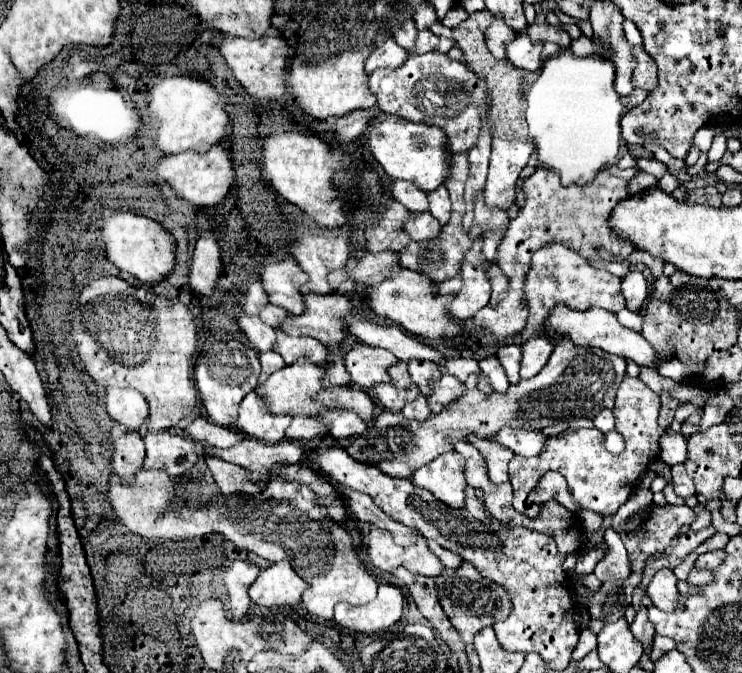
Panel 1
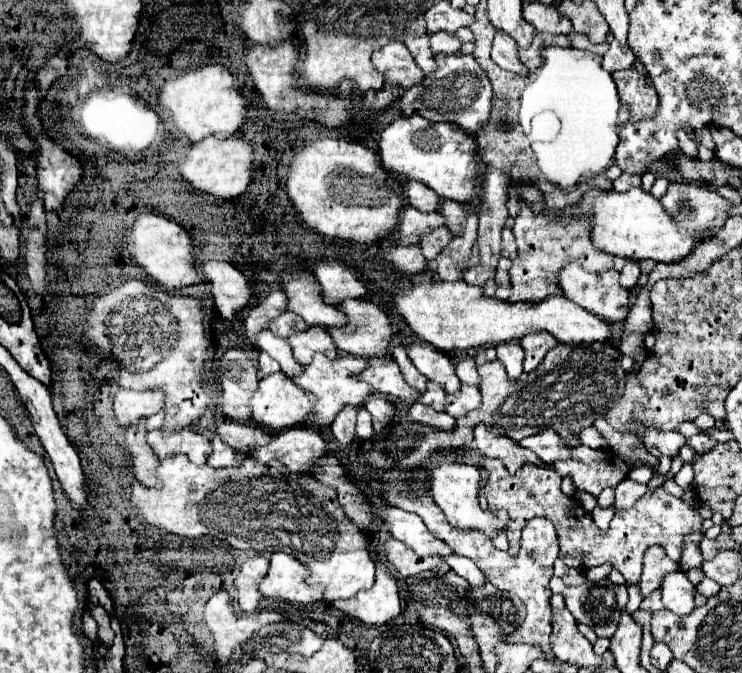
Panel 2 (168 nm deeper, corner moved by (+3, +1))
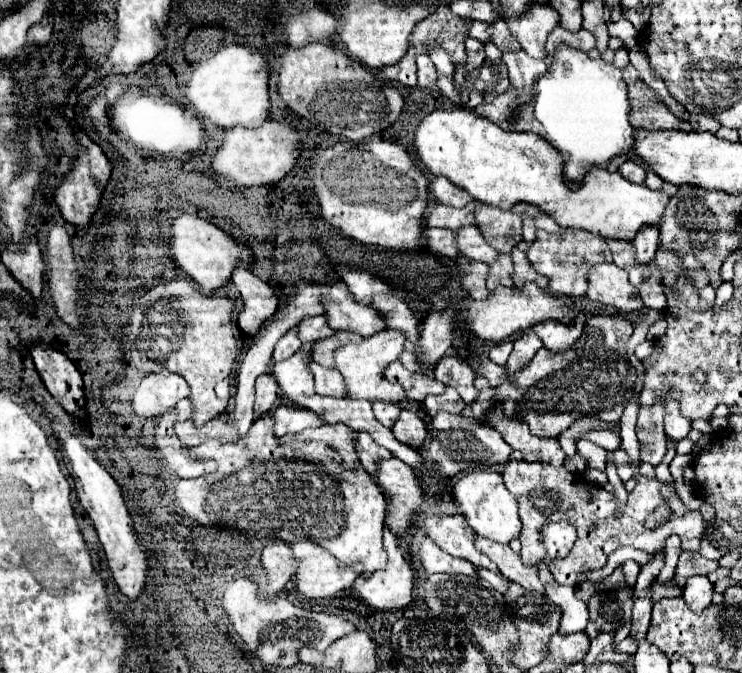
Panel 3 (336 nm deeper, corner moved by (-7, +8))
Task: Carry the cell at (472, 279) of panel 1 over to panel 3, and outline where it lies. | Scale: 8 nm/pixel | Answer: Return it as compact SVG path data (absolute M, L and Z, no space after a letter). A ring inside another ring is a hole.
M500 254L500 256L496 258L496 262L490 264L486 282L488 282L488 284L500 282L500 284L504 284L504 286L512 286L510 272L512 272L512 260L510 260L510 256L508 256L508 254Z

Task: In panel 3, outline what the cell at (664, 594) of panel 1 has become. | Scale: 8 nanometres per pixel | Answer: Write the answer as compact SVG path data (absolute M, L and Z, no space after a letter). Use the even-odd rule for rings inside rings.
M690 576L684 586L682 598L698 614L712 602L712 584L706 576Z

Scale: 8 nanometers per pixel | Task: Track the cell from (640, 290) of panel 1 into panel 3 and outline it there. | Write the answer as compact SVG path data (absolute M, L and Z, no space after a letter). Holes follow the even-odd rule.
M642 228L642 232L638 232L638 236L632 242L636 248L636 264L650 264L654 260L654 254L660 246L658 236L658 228Z

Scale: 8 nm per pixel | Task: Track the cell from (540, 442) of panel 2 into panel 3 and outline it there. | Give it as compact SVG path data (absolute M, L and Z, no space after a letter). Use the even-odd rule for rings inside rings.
M576 438L574 442L576 442L578 454L586 458L588 468L596 468L596 470L604 470L606 468L606 450L604 448L600 448L594 442L584 440L584 438Z

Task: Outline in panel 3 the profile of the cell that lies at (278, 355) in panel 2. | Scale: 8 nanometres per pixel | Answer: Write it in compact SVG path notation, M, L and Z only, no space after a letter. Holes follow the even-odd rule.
M308 362L310 372L316 378L316 392L318 394L326 394L326 396L342 396L346 398L346 392L342 388L342 376L338 376L338 370L332 368L324 368L316 362Z

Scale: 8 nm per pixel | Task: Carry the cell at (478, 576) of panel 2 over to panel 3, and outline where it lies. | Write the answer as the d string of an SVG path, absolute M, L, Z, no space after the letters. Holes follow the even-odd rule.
M478 566L476 572L478 572L480 578L488 580L488 582L490 582L490 584L500 592L500 594L506 592L506 588L508 588L508 580L506 580L500 572L494 572L494 570L488 570L488 568L482 568L482 566Z

